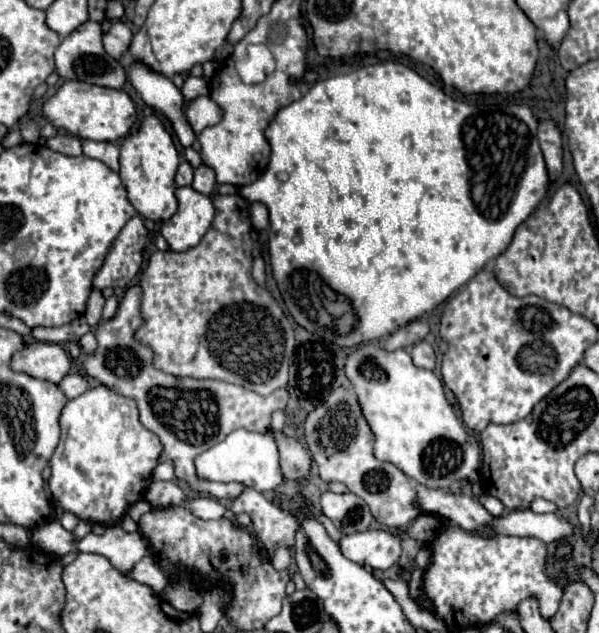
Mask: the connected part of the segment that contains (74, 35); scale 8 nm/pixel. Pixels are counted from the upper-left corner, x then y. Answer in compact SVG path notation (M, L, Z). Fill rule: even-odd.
M87 20L85 24L81 24L75 32L71 32L57 48L55 52L55 66L61 78L67 80L81 80L81 82L89 82L89 84L97 84L97 86L105 86L105 88L115 88L121 90L127 82L127 70L123 68L123 64L115 58L111 58L103 44L101 44L101 24Z

